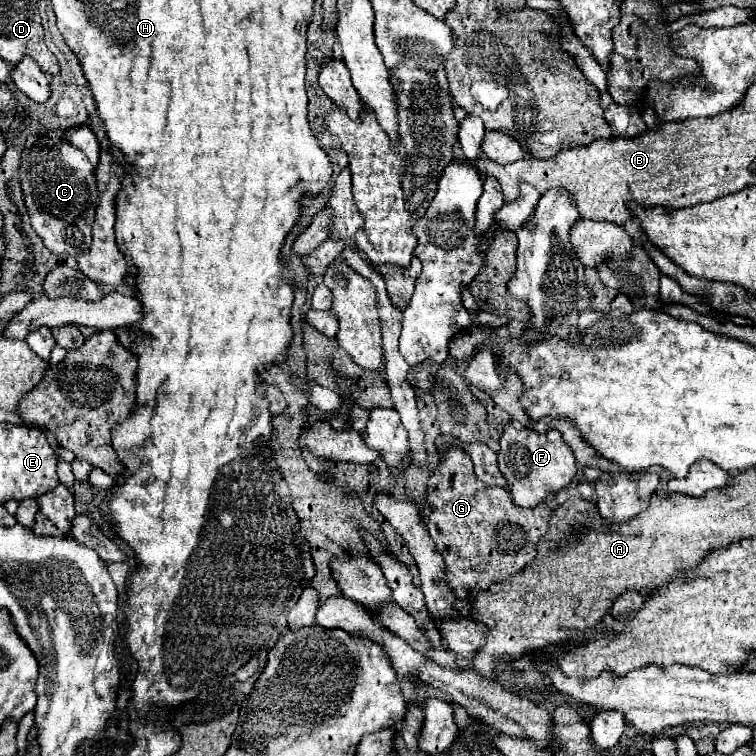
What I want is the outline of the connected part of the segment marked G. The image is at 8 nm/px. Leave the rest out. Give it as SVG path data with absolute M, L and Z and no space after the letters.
M450 448L448 452L444 452L442 460L438 462L438 468L434 468L434 474L426 482L426 498L422 502L426 528L446 564L444 582L456 592L456 600L468 602L474 602L480 592L484 592L496 582L508 580L512 574L524 570L526 564L534 560L536 544L546 534L552 512L552 496L534 508L518 508L512 504L512 498L506 488L486 486L484 482L480 482L474 474L470 456L462 448Z

